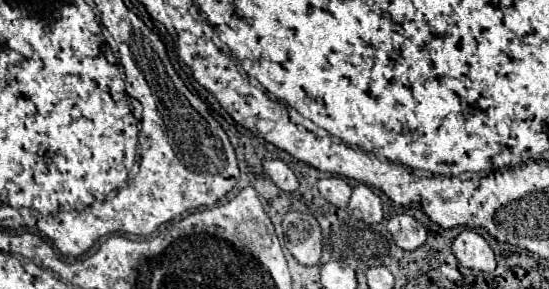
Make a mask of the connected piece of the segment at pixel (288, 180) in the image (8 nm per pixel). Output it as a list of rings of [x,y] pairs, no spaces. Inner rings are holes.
[[[267,160],[263,162],[265,172],[271,176],[271,180],[283,190],[283,192],[295,192],[299,188],[299,180],[293,174],[293,170],[281,162],[281,160]]]

